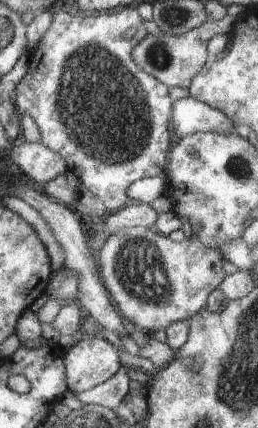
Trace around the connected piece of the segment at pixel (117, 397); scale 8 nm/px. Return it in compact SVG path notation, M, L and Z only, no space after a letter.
M120 367L120 370L114 376L89 391L77 394L77 397L85 405L102 405L104 408L116 411L120 404L124 402L130 389L127 371L125 367Z

